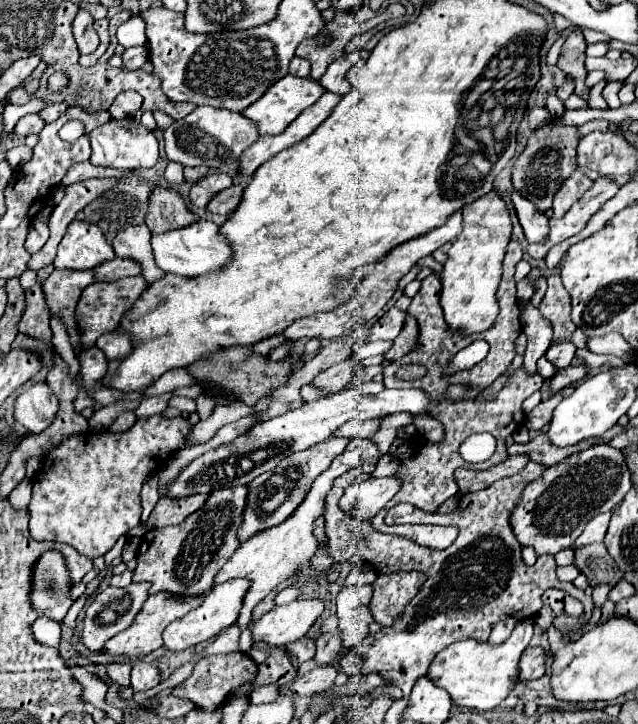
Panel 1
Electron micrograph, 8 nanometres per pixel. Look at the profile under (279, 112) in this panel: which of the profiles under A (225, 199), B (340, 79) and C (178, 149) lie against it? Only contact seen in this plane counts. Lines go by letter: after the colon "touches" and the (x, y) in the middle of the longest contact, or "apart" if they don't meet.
A: apart
B: touches (322, 85)
C: touches (252, 121)

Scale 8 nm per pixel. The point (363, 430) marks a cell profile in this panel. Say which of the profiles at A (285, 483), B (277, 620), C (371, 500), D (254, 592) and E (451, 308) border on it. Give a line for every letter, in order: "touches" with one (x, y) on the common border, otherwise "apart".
A: touches (342, 437)
B: apart
C: apart
D: touches (356, 438)
E: apart

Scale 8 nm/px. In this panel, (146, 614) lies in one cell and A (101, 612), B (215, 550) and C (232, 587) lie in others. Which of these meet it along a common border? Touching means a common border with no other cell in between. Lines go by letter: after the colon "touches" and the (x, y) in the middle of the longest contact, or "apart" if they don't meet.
A: touches (129, 625)
B: touches (175, 593)
C: touches (179, 618)

